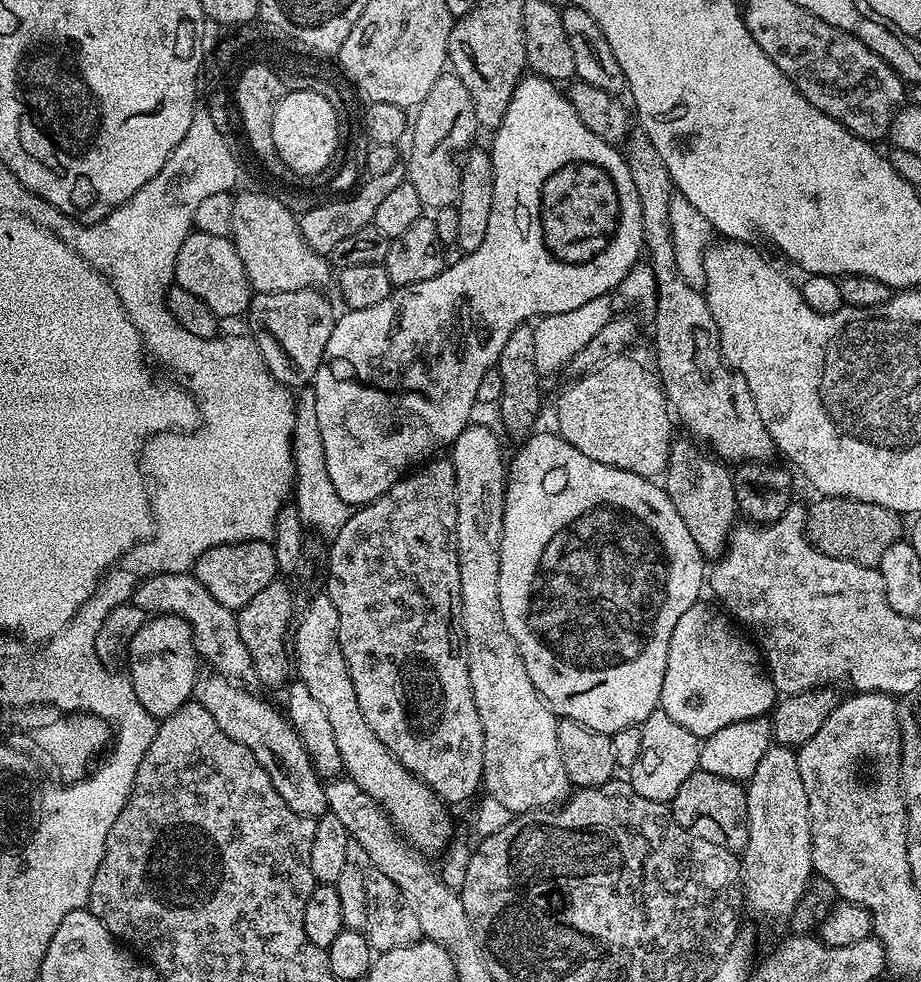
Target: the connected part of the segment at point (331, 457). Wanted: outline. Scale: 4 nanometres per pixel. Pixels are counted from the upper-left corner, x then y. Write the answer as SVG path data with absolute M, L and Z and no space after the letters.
M528 74L520 81L520 85L514 90L514 94L510 98L510 106L506 106L506 118L502 118L502 122L494 129L496 136L492 140L492 148L490 147L490 155L492 157L492 169L494 170L494 206L490 210L490 222L486 226L486 238L482 238L482 246L478 246L478 250L473 252L465 252L459 258L457 264L449 263L434 278L430 278L426 282L414 282L407 284L405 288L393 287L392 293L383 300L378 302L378 306L370 306L366 310L348 310L337 319L334 330L330 334L330 342L326 342L326 350L324 351L324 360L318 366L316 376L312 379L311 388L315 395L315 409L318 412L318 427L322 434L322 447L325 451L326 470L329 471L330 480L334 484L340 498L351 506L363 506L369 504L374 498L378 498L382 494L386 494L386 490L390 490L390 486L394 486L409 470L415 469L421 462L427 461L429 458L435 457L439 448L447 449L453 440L458 438L458 434L462 434L462 430L467 428L473 419L472 407L477 407L476 395L478 394L478 384L482 382L482 378L488 371L495 369L498 358L502 354L502 346L506 346L506 338L510 338L510 334L525 322L535 321L537 318L546 315L561 314L568 310L575 310L578 306L583 306L586 302L593 301L599 295L615 293L616 287L626 278L626 274L641 259L642 253L645 251L644 231L642 230L642 202L638 202L638 190L634 190L634 178L630 178L630 170L628 163L624 161L623 155L613 145L602 142L602 138L598 138L598 134L594 134L594 130L586 130L586 126L580 120L580 116L574 110L574 106L568 100L567 95L563 91L560 92L553 81L542 78L535 74Z

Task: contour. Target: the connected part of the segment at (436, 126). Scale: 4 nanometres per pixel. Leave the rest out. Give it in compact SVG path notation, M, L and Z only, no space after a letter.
M454 74L440 76L430 89L430 94L426 94L424 101L415 109L414 119L410 124L412 145L408 148L406 180L414 186L414 190L418 190L418 198L422 198L425 209L435 210L455 204L459 200L458 157L473 143L471 140L475 132L478 132L478 125L474 102L470 102L466 86L462 86L462 82Z

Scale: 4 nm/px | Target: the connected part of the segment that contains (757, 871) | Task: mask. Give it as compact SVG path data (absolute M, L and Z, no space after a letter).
M773 743L766 750L758 770L746 781L746 806L748 807L748 845L742 853L744 873L744 903L747 911L768 920L780 920L792 915L798 898L806 890L814 875L812 866L812 827L806 798L806 786L802 786L802 774L798 774L798 755L783 744Z

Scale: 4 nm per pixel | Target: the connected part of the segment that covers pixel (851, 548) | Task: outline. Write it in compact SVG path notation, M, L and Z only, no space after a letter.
M826 496L816 498L812 505L809 503L806 511L806 530L812 545L830 558L854 562L858 566L877 567L882 562L882 554L886 554L886 550L890 550L890 546L894 546L902 536L901 513L886 510L886 506L878 506L874 502Z

